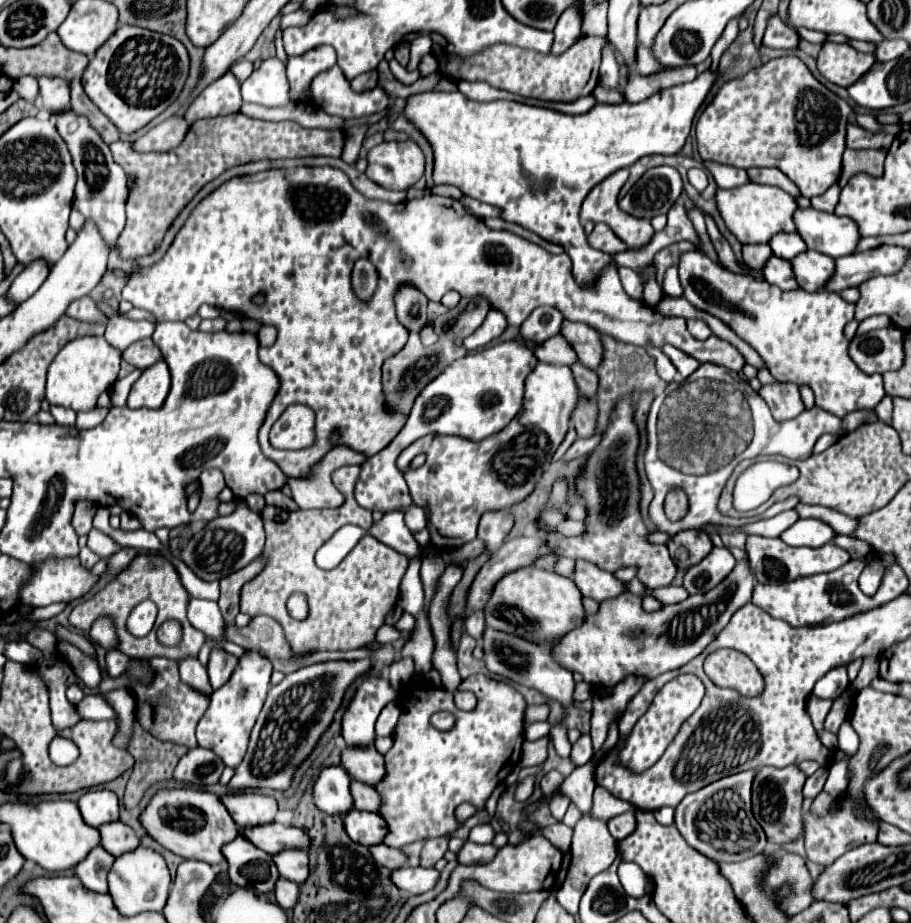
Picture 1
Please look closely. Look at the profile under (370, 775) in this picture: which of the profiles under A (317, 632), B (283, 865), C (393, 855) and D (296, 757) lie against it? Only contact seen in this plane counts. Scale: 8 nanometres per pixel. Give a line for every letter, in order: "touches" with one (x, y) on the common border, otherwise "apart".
A: apart
B: apart
C: apart
D: apart

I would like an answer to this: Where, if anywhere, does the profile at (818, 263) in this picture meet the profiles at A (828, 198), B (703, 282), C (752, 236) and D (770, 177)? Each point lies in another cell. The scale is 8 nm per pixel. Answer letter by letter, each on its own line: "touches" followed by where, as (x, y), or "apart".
A: apart
B: touches (809, 290)
C: apart
D: apart

